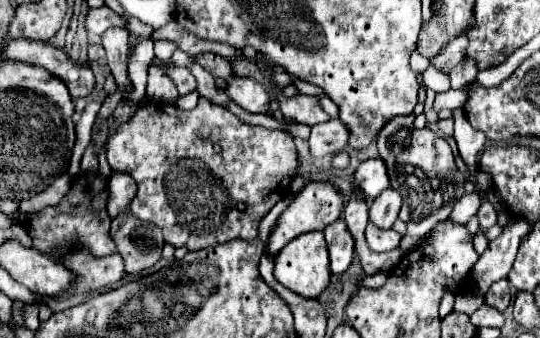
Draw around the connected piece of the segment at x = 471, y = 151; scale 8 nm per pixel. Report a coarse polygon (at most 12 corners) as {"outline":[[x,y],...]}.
{"outline":[[453,111],[455,141],[471,176],[467,180],[481,191],[473,179],[477,153],[487,137],[473,129],[463,111]]}

